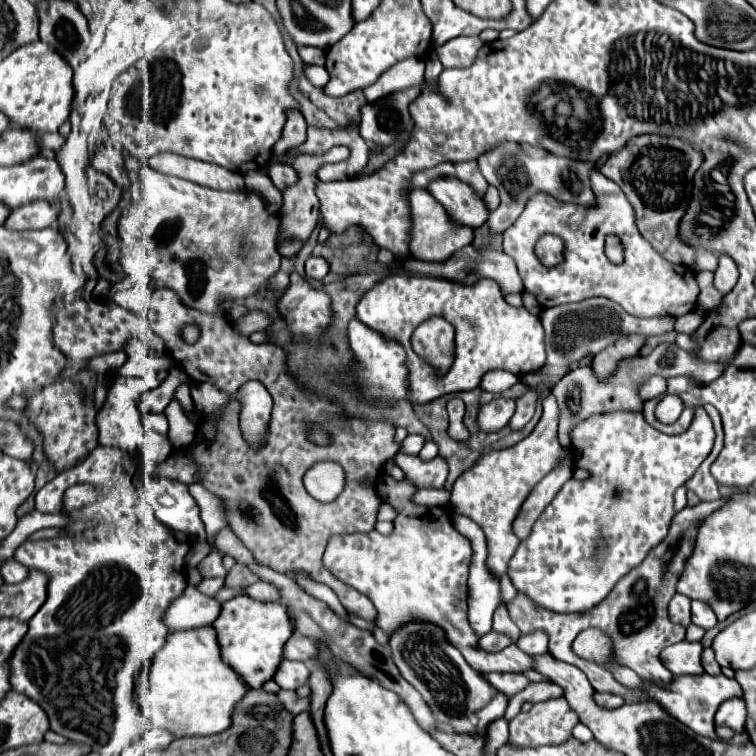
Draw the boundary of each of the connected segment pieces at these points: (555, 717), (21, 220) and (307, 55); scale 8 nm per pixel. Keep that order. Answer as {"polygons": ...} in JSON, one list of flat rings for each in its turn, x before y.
{"polygons":[[[564,698,558,700,548,700,548,702,538,702,534,704,528,712,520,712,510,720,510,738,508,744,514,748,536,748,544,744,562,744,566,738,570,738,572,728,578,724,576,712,568,708,568,702]],[[34,200,20,208,14,208,6,220,6,226,16,230,40,230,54,226,58,220,58,208,46,200]],[[302,46,298,48,302,60,306,64,316,64,316,66,322,66,326,62,326,52,320,50,320,48,310,48,310,46]]]}

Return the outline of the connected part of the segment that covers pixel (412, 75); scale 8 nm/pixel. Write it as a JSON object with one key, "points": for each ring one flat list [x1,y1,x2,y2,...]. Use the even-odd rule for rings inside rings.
{"points":[[406,58,388,68,372,86,368,86,364,90,364,96,368,102,376,102,384,96,390,96,392,92,420,84,422,76,424,76,424,60]]}

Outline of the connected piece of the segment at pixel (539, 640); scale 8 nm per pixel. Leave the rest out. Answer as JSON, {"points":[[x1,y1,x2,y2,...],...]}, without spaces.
{"points":[[532,632,532,634,520,636,516,646,530,656,540,656,548,652,548,636,544,632]]}

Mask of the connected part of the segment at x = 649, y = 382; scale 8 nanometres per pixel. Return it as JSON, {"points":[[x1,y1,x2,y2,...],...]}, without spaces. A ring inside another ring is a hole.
{"points":[[648,376,648,378,644,378,644,382,640,384,640,388,638,388,638,394,640,394,640,398,646,402,646,400,652,400,652,398,656,398,656,396,662,396,664,392,666,392,666,378,662,378,662,376]]}

